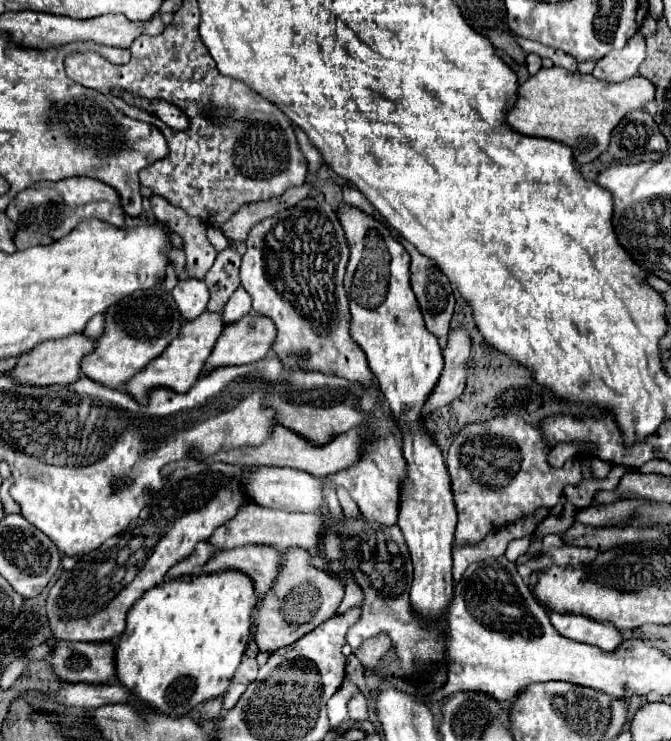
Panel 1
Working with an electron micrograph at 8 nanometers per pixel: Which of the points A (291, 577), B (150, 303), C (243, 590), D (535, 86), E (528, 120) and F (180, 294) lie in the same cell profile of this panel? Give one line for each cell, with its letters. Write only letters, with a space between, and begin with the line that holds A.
A
B
C
D E
F

